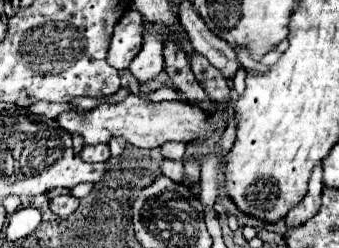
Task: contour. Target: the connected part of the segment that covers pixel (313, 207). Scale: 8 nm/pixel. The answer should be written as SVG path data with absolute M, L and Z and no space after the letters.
M317 166L311 174L311 182L309 182L309 192L307 196L303 198L303 202L299 206L295 206L285 222L287 222L287 228L297 228L297 226L303 226L307 220L311 220L317 212L319 212L319 206L321 206L321 194L323 194L323 182L321 182L321 166Z

